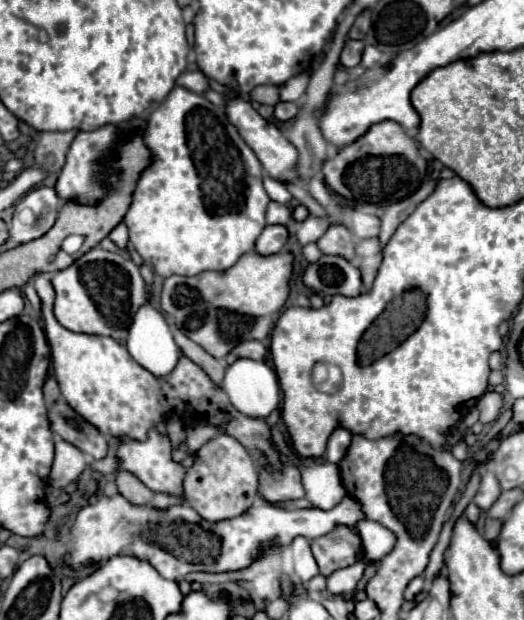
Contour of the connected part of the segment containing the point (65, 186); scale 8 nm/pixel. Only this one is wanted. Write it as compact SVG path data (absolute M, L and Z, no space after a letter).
M106 124L102 128L96 128L94 132L78 132L78 136L74 138L70 150L68 150L68 156L66 156L66 166L64 170L60 172L58 176L58 182L56 182L56 192L60 198L64 200L78 200L78 202L98 202L106 188L102 184L102 176L98 174L98 158L102 158L102 154L106 150L110 150L110 146L114 144L116 140L116 132L118 128L112 126L112 124Z

